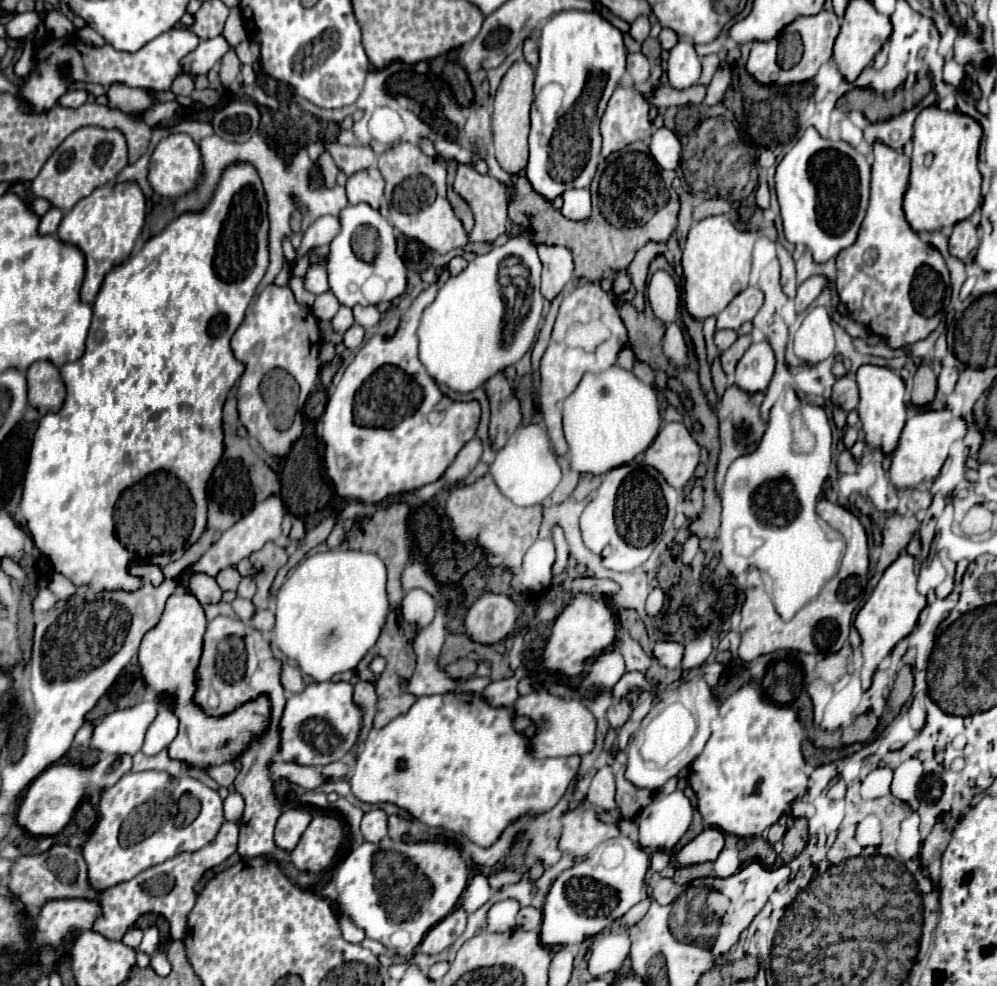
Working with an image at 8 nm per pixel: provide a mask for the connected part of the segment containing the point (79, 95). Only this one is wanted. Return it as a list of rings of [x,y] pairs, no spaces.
[[[69,91],[59,99],[59,105],[63,107],[81,107],[87,101],[87,91]]]

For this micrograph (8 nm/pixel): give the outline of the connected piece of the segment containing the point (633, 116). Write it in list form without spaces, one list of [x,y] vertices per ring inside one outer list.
[[[617,87],[601,119],[601,155],[607,157],[633,141],[647,139],[651,133],[649,103],[643,99],[641,87]]]

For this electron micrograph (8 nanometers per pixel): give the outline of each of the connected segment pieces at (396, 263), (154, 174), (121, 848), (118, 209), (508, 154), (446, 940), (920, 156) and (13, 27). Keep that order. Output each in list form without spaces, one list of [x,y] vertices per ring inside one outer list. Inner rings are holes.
[[[347,205],[339,213],[339,223],[341,223],[341,231],[329,245],[329,265],[327,265],[329,287],[333,295],[339,299],[339,303],[345,307],[353,307],[359,303],[377,305],[379,301],[391,301],[399,297],[407,289],[407,269],[395,251],[395,233],[391,223],[369,205]],[[363,225],[377,229],[379,235],[379,249],[375,251],[371,261],[359,257],[351,247],[351,237]]]
[[[173,133],[159,141],[159,145],[155,147],[149,159],[149,183],[155,193],[173,199],[177,195],[189,193],[199,181],[199,177],[201,177],[201,153],[197,143],[193,143],[189,135]]]
[[[165,771],[125,773],[97,803],[99,821],[91,837],[83,845],[83,857],[89,865],[89,881],[95,889],[113,887],[135,877],[139,871],[163,863],[177,853],[197,851],[211,843],[223,825],[223,801],[215,789],[195,781],[193,777],[171,777]],[[191,793],[201,805],[199,815],[185,827],[177,827],[179,799]]]
[[[133,181],[107,183],[103,187],[97,187],[89,197],[83,197],[69,213],[65,213],[65,217],[63,217],[63,221],[61,221],[59,229],[57,229],[57,235],[59,235],[61,241],[73,243],[85,253],[85,265],[87,267],[85,267],[85,281],[83,281],[83,287],[81,287],[81,301],[93,303],[93,299],[97,297],[99,287],[101,287],[107,271],[115,263],[121,263],[131,255],[131,249],[133,249],[141,229],[143,229],[143,223],[145,223],[145,197],[143,197],[139,185],[135,185]]]
[[[515,61],[503,75],[493,101],[491,129],[495,141],[495,157],[499,165],[511,175],[519,173],[528,161],[529,109],[533,101],[533,77],[535,77],[533,67],[527,61]]]
[[[457,907],[447,917],[443,917],[435,927],[427,931],[427,935],[423,937],[419,945],[419,951],[425,955],[441,953],[463,933],[465,923],[467,923],[467,913],[461,907]]]
[[[931,105],[925,107],[913,127],[913,155],[911,155],[911,175],[907,183],[907,193],[903,197],[903,209],[913,231],[937,231],[943,227],[953,227],[957,221],[967,219],[981,201],[981,173],[977,169],[977,155],[981,145],[981,125],[957,111],[941,111]]]
[[[35,11],[19,13],[5,25],[5,33],[9,39],[21,39],[21,37],[31,35],[31,31],[37,27],[37,23],[39,23],[39,15]]]

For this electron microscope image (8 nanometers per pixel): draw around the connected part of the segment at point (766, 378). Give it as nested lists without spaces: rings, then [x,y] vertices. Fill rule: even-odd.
[[[767,341],[753,343],[735,367],[735,385],[747,393],[765,391],[775,371],[775,355]]]

